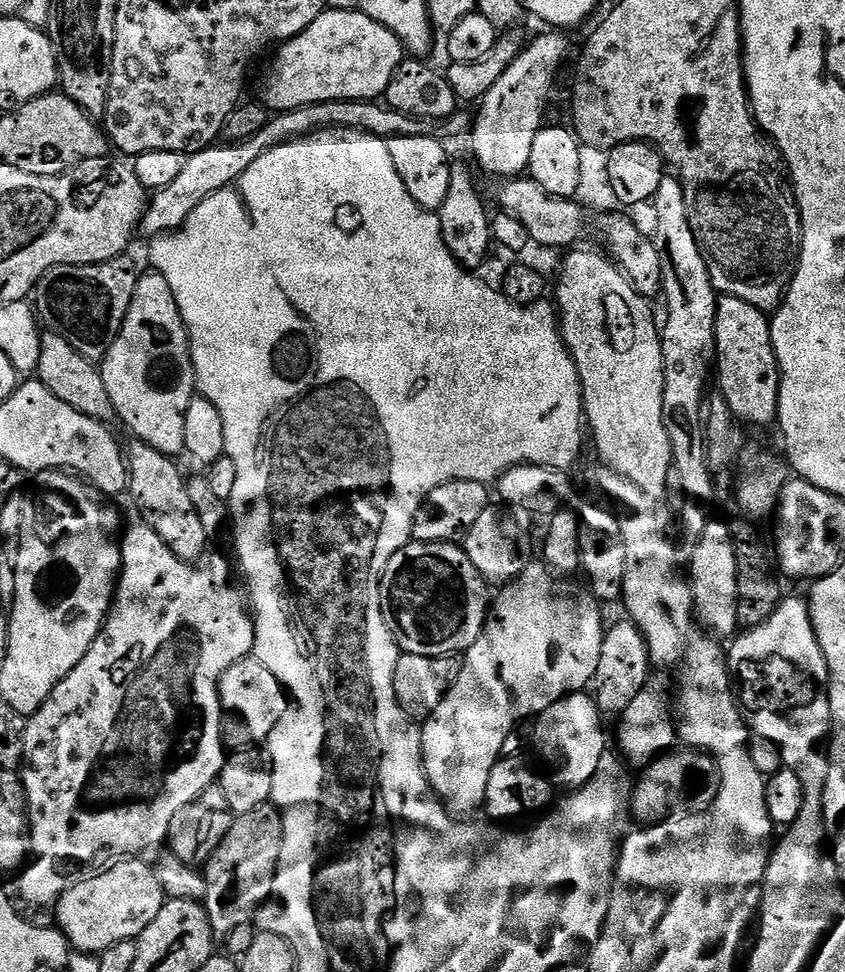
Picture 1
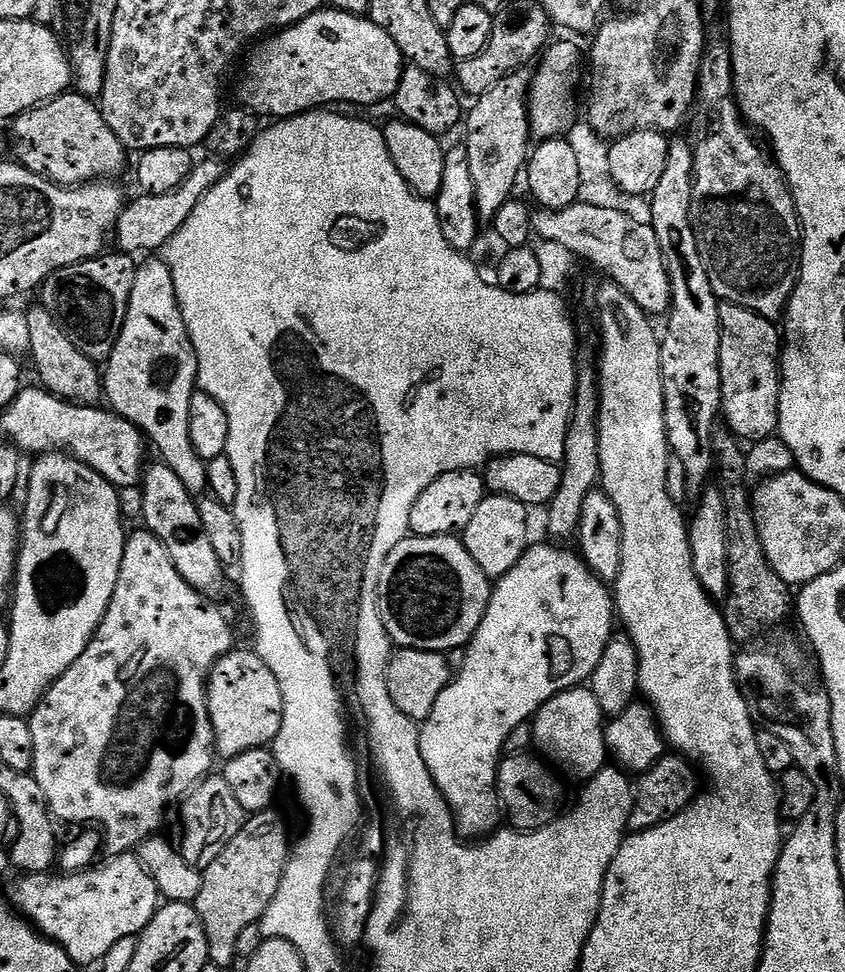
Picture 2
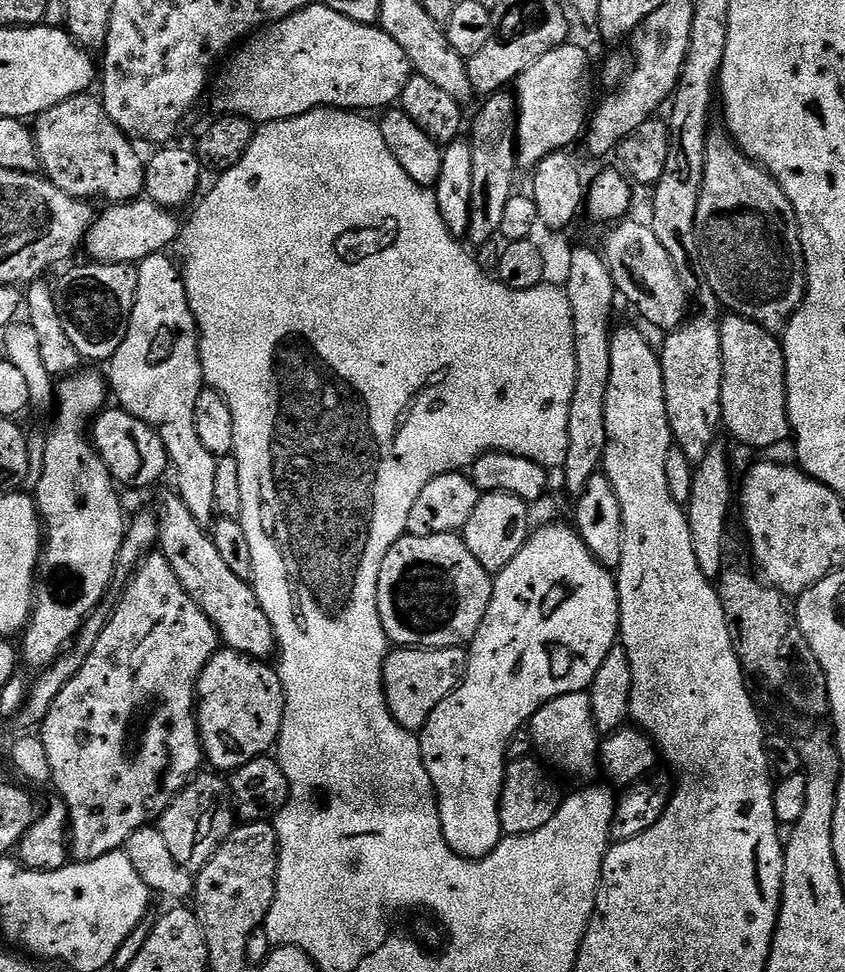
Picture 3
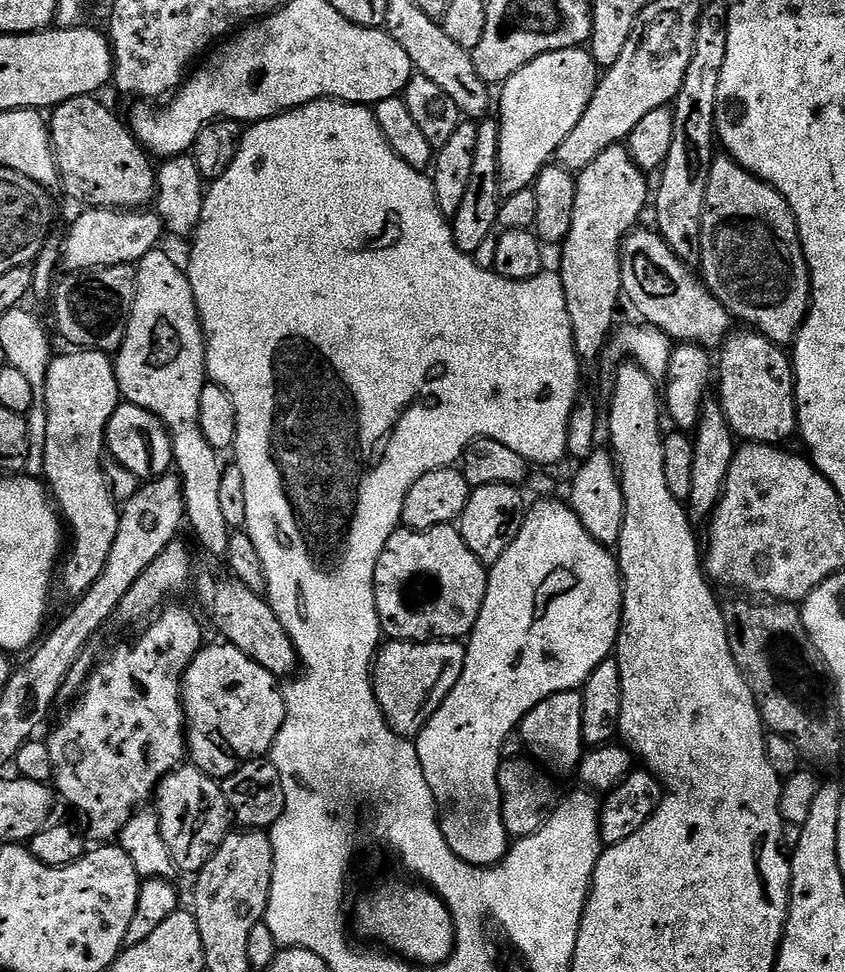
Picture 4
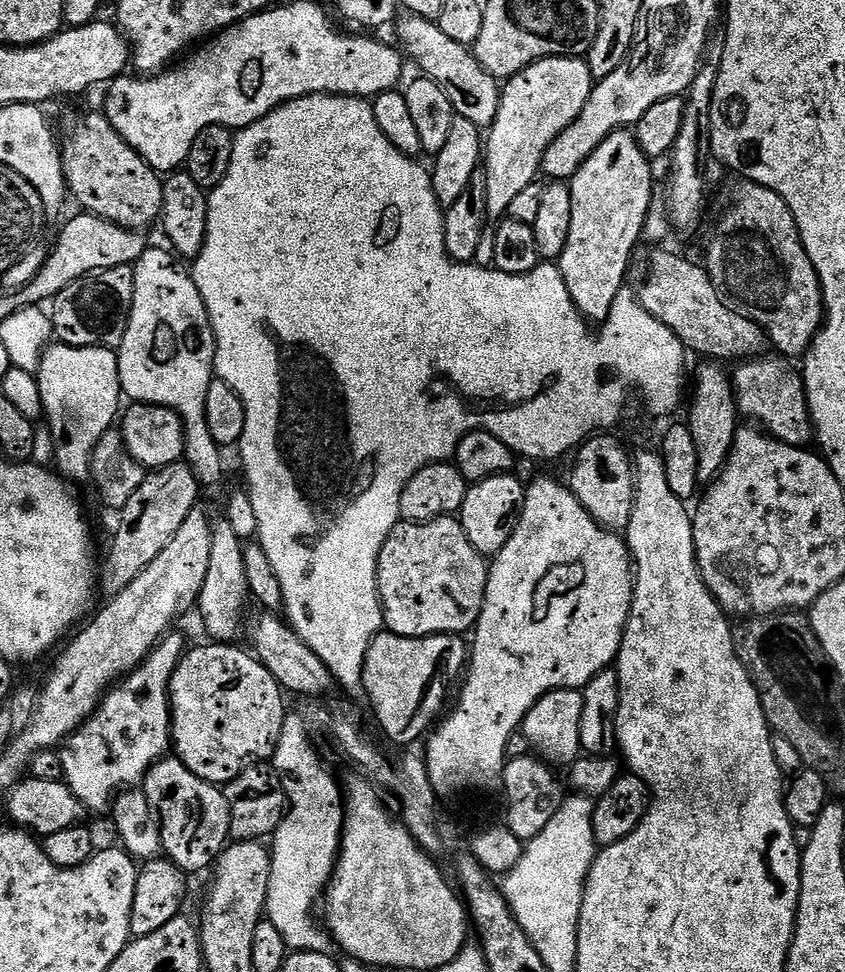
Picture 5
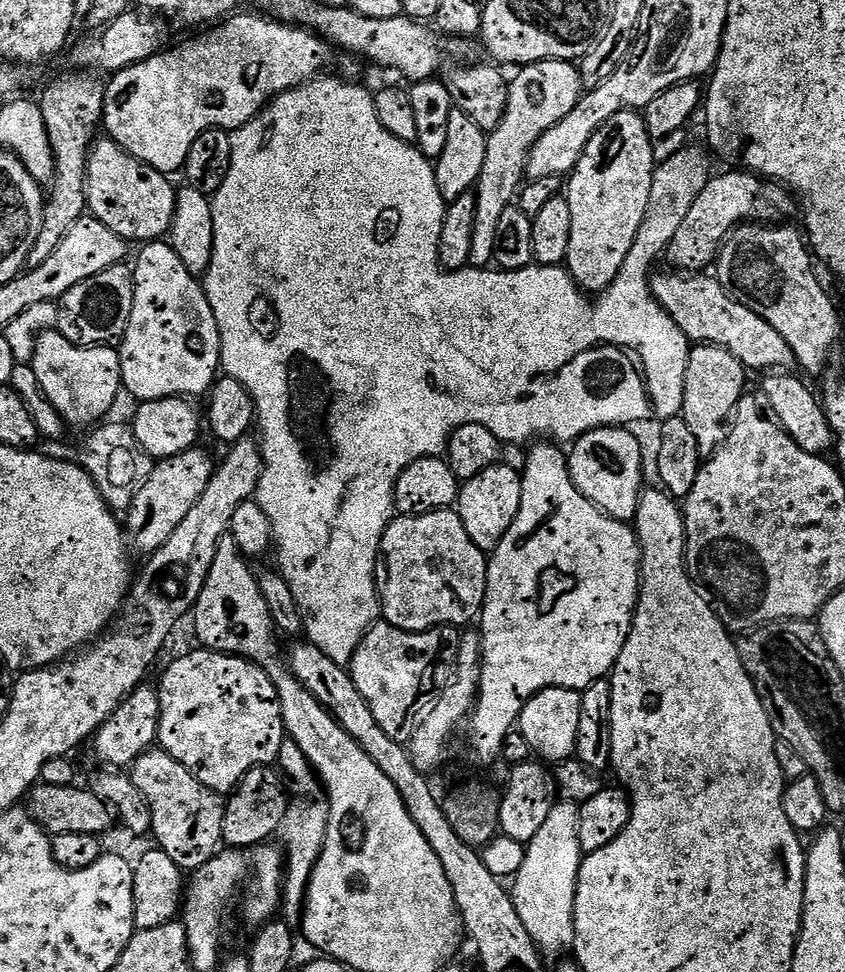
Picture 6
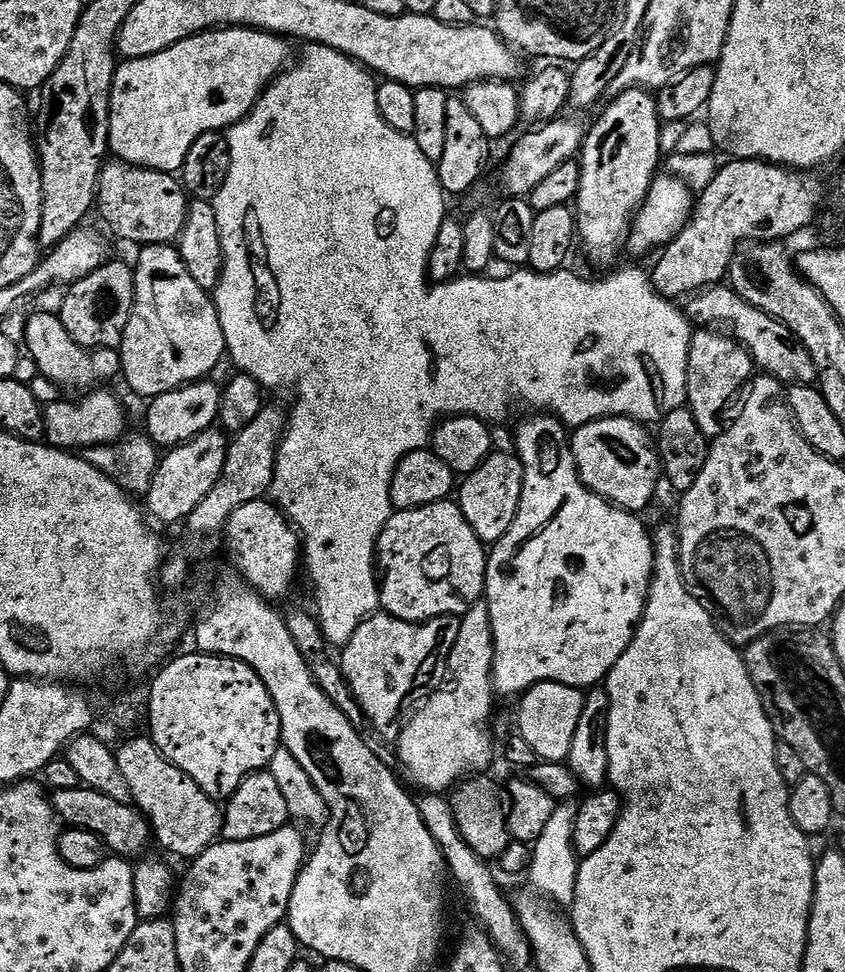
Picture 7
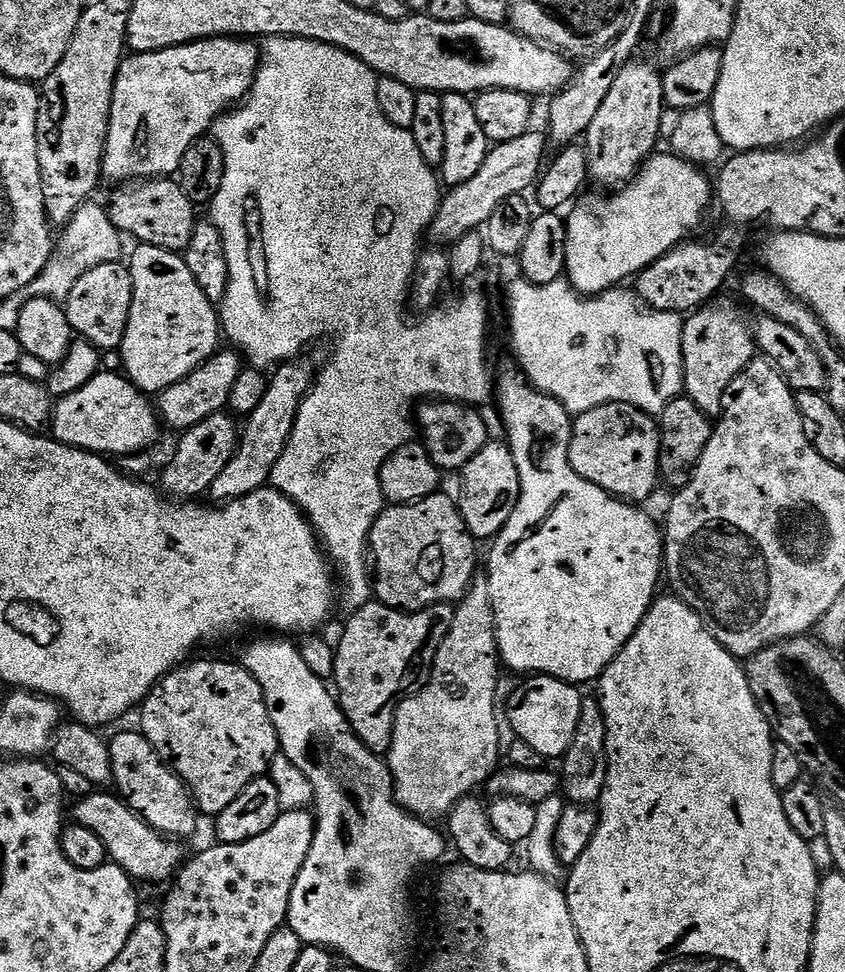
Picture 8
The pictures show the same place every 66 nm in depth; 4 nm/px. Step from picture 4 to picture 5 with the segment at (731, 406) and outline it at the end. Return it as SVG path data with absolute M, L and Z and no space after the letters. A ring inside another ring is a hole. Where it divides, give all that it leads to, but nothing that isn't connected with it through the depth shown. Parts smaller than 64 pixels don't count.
M761 354L748 358L734 372L734 395L739 415L753 416L763 431L795 448L811 445L814 440L812 416L808 413L808 399L804 389L804 377L791 368L789 361L779 354Z

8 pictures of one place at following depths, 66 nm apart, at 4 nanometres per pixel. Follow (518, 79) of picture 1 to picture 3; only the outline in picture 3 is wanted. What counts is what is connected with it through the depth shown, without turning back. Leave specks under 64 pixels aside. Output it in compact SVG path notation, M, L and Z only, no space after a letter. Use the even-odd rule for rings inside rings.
M508 90L493 92L491 96L483 101L480 113L472 124L472 165L474 166L474 190L470 198L470 226L466 237L469 245L481 246L491 244L501 235L502 216L506 211L506 204L514 195L512 187L516 184L517 163L517 101L513 93Z

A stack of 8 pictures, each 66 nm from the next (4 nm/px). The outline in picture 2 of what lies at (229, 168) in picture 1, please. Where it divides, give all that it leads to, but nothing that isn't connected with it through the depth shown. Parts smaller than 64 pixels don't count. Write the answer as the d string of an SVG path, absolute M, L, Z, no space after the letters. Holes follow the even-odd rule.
M207 158L193 167L192 173L189 174L186 182L181 188L175 188L173 192L167 192L162 196L154 196L151 194L140 194L136 201L129 203L125 207L124 213L120 215L120 220L116 224L114 240L120 243L120 248L124 252L129 252L130 255L136 256L139 252L148 252L144 254L156 254L163 249L165 244L170 242L170 238L174 238L174 234L178 234L178 230L182 230L182 226L190 218L190 214L194 214L194 206L198 206L202 202L202 198L208 191L215 186L218 181L224 177L226 168L219 159Z

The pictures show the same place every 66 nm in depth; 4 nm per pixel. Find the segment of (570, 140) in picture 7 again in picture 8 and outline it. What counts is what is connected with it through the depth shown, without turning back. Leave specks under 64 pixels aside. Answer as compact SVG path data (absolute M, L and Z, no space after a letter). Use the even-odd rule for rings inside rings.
M530 130L522 134L522 138L513 138L510 142L489 147L486 162L482 162L482 170L478 170L470 182L462 182L456 188L447 189L432 220L430 240L432 236L433 245L451 246L463 235L483 229L490 214L494 214L494 210L498 210L506 198L527 193L527 188L531 189L539 181L546 156L544 160L544 136L536 131Z

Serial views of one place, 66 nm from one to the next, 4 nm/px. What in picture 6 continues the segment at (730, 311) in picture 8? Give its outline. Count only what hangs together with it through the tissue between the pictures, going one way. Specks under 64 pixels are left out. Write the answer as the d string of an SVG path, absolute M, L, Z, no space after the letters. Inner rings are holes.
M697 344L689 351L680 410L686 426L690 426L690 431L694 433L694 442L698 442L701 457L712 456L728 436L728 423L746 395L744 376L746 377L746 370L742 362L738 362L730 350L716 344Z

